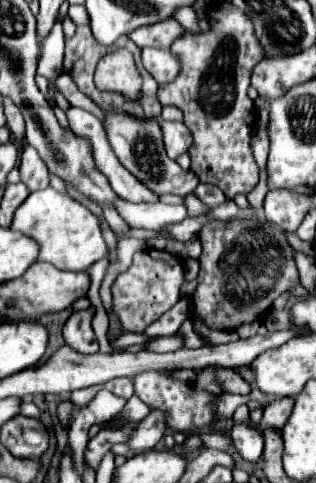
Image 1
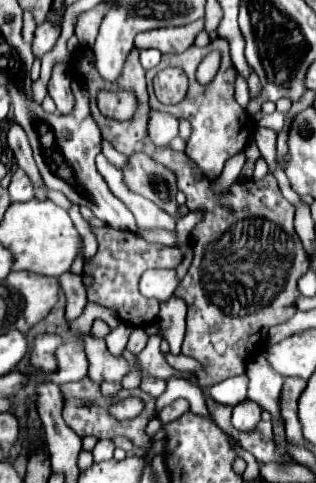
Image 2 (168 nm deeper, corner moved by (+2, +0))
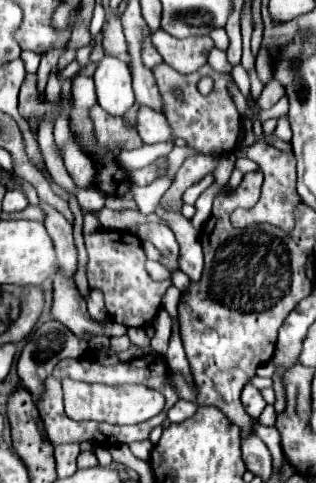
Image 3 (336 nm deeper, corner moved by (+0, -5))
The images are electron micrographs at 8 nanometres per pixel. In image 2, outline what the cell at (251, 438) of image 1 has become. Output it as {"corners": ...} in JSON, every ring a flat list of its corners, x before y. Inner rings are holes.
{"corners":[[244,399,238,405,234,405,234,413,232,413,232,425,240,431,250,431,258,425,260,421,260,405,256,401]]}

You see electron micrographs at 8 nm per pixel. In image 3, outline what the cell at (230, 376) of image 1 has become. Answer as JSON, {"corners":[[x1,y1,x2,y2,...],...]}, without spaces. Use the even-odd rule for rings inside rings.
{"corners":[[128,328,127,335,133,343,143,349,144,354,153,352,150,347,150,338,146,335,144,328]]}

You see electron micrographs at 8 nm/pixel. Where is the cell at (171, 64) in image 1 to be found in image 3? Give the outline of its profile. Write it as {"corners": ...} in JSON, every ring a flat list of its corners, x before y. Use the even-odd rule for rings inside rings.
{"corners":[[146,38,146,42,144,42,144,52,142,52,142,60,144,60,144,64,148,66,148,68,154,68,154,66,158,66,158,64,162,64,162,58,160,58,160,54,154,50,154,46,150,44,150,38]]}

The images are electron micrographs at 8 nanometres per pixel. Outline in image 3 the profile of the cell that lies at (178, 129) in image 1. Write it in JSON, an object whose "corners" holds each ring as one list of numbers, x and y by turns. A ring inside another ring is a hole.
{"corners":[[142,106,138,112,136,132,140,134,144,144,158,144,158,142,168,142,174,138,166,116,148,106]]}

